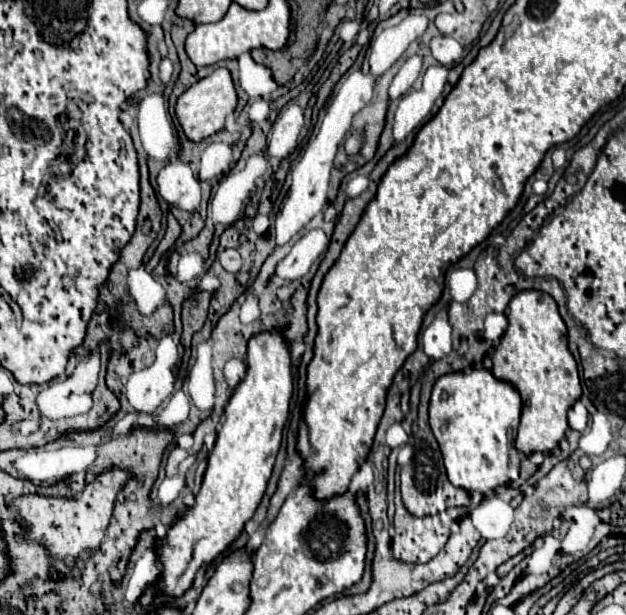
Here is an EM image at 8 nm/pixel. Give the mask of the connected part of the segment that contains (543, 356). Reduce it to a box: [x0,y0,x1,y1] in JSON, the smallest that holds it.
[493,290,581,454]

